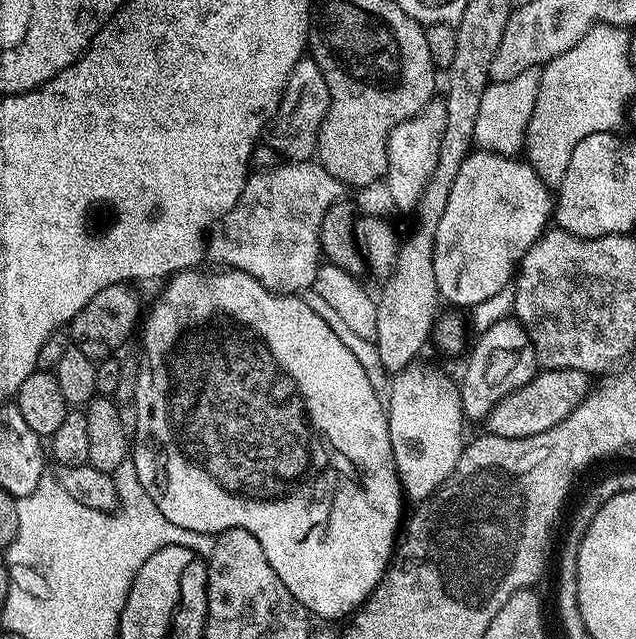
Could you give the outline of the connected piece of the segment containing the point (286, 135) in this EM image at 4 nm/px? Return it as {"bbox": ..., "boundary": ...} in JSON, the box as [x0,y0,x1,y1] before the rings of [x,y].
{"bbox":[266,57,330,160],"boundary":[[[310,57],[300,59],[290,73],[290,81],[276,115],[266,128],[266,143],[285,160],[311,160],[316,155],[318,133],[328,112],[329,101],[330,89],[326,89],[326,77],[322,77],[322,69],[318,69],[318,65]]]}

